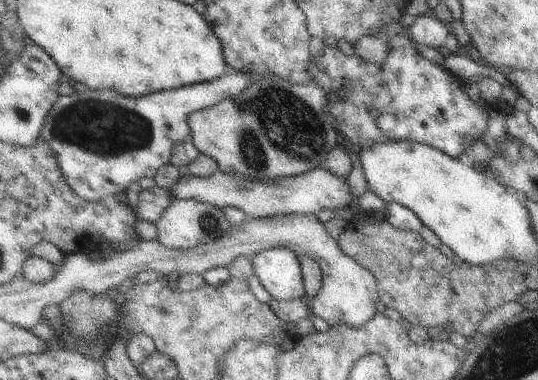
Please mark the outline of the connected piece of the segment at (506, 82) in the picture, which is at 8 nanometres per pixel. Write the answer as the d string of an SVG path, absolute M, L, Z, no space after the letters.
M450 55L446 57L445 64L443 65L447 70L455 74L463 81L467 81L472 75L484 75L488 78L497 80L502 87L511 87L515 85L506 75L505 71L497 70L490 65L482 65L467 58L465 55L457 56Z

